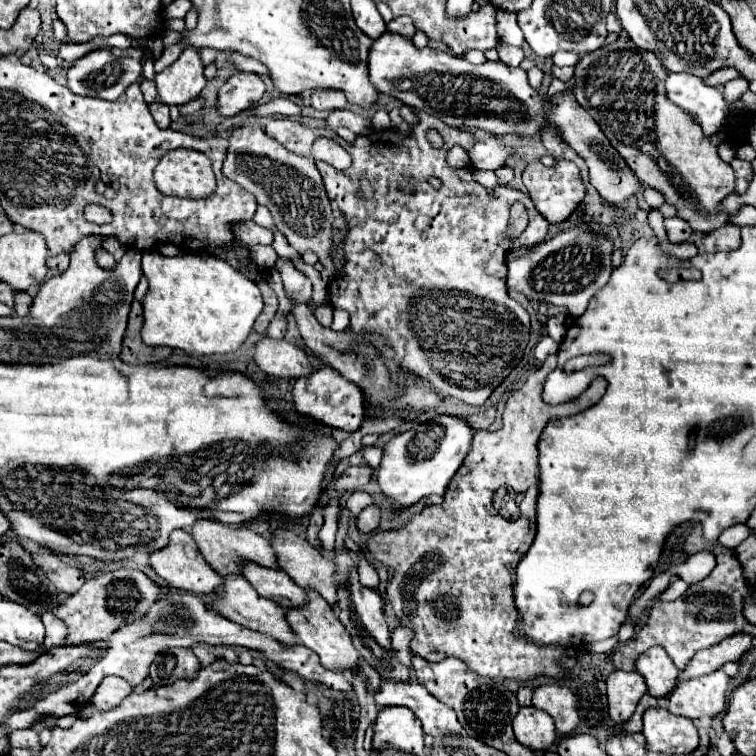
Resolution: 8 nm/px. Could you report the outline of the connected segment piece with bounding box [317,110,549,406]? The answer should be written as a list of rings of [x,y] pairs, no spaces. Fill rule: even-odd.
[[[421,110],[413,112],[419,124],[413,126],[411,136],[405,136],[405,144],[393,146],[375,136],[357,136],[351,144],[341,142],[353,158],[347,170],[335,170],[327,162],[317,162],[327,196],[339,206],[347,222],[347,264],[329,284],[329,304],[349,312],[349,330],[355,334],[367,336],[369,332],[377,332],[385,336],[385,342],[397,352],[397,362],[429,382],[437,392],[455,396],[469,406],[483,406],[491,392],[521,362],[529,342],[529,314],[505,290],[505,254],[511,248],[531,248],[545,240],[549,222],[535,210],[527,194],[509,186],[487,190],[473,180],[469,168],[451,168],[447,164],[445,154],[451,146],[473,146],[475,138],[469,132],[453,130]],[[427,130],[441,134],[441,148],[429,142]],[[357,192],[361,192],[363,198],[357,198]],[[513,202],[521,202],[529,212],[529,226],[515,240],[505,234]],[[473,298],[481,300],[483,310],[473,312],[473,308],[477,308],[471,302]]]

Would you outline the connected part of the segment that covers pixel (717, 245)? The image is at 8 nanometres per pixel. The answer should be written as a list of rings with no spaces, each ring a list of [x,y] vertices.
[[[727,224],[727,226],[719,228],[717,232],[711,232],[711,234],[705,234],[705,236],[699,237],[694,241],[694,244],[701,254],[737,250],[739,244],[741,244],[739,226]]]

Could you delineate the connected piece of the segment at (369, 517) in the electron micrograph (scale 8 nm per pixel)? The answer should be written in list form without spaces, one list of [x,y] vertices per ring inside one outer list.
[[[369,506],[357,516],[357,530],[363,532],[363,534],[369,534],[379,526],[379,520],[381,520],[379,508],[377,506]]]

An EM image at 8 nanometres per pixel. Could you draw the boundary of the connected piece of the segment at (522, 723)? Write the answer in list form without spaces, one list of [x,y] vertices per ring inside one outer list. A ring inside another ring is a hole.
[[[535,706],[519,710],[519,714],[513,720],[513,730],[515,730],[515,738],[523,746],[537,752],[547,752],[557,740],[553,718],[537,710]]]

